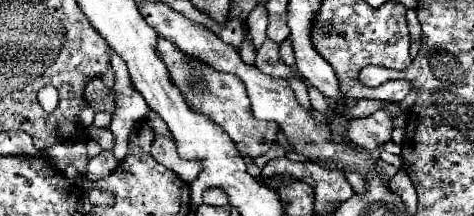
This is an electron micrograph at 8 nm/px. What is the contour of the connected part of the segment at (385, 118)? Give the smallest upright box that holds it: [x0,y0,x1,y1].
[346,109,392,149]

